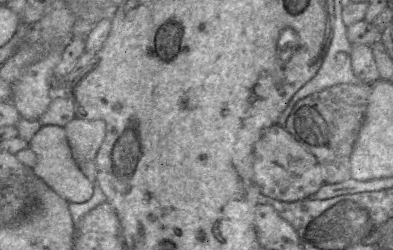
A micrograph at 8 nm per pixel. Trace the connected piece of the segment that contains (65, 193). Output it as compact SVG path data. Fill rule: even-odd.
M58 125L41 126L29 142L29 148L37 156L37 163L33 168L33 172L59 196L68 203L83 203L91 198L94 192L94 184L90 182L77 165L64 127Z

